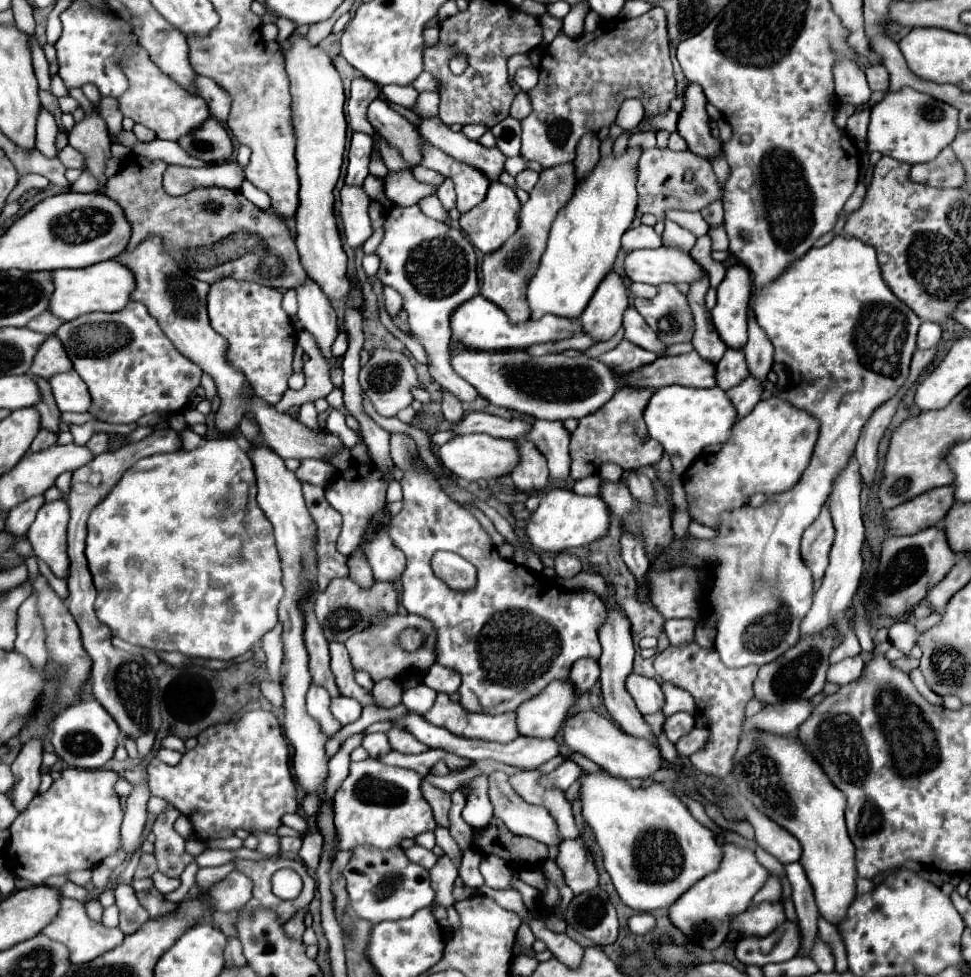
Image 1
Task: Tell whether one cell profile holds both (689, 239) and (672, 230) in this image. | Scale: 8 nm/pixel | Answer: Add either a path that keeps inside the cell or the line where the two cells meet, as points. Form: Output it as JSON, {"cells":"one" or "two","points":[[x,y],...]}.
{"cells":"one","points":[[681,239]]}

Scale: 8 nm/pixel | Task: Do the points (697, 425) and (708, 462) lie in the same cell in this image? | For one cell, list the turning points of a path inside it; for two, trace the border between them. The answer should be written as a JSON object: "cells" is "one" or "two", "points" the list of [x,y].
{"cells":"two","points":[[682,476],[693,464],[693,461],[704,452]]}

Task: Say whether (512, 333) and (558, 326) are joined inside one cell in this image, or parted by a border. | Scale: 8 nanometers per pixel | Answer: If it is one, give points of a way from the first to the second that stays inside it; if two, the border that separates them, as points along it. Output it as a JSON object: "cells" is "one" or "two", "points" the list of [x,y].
{"cells":"one","points":[[535,337]]}

